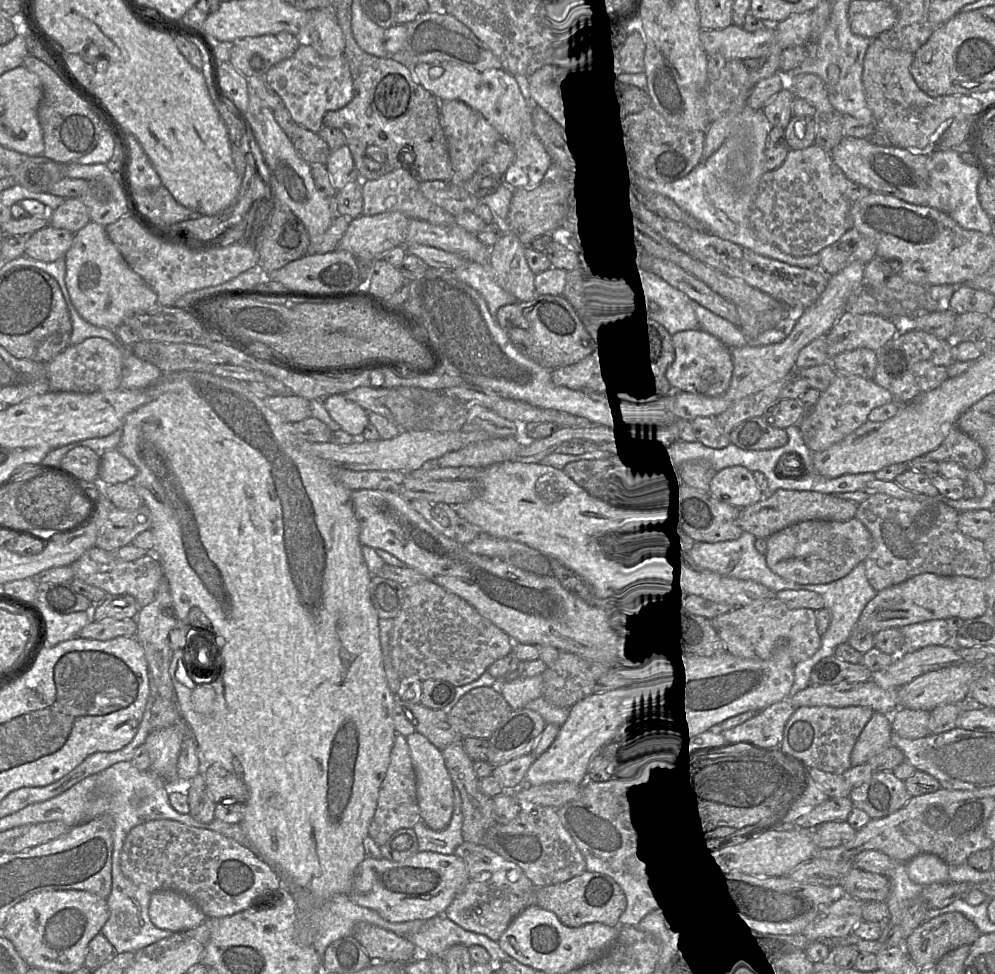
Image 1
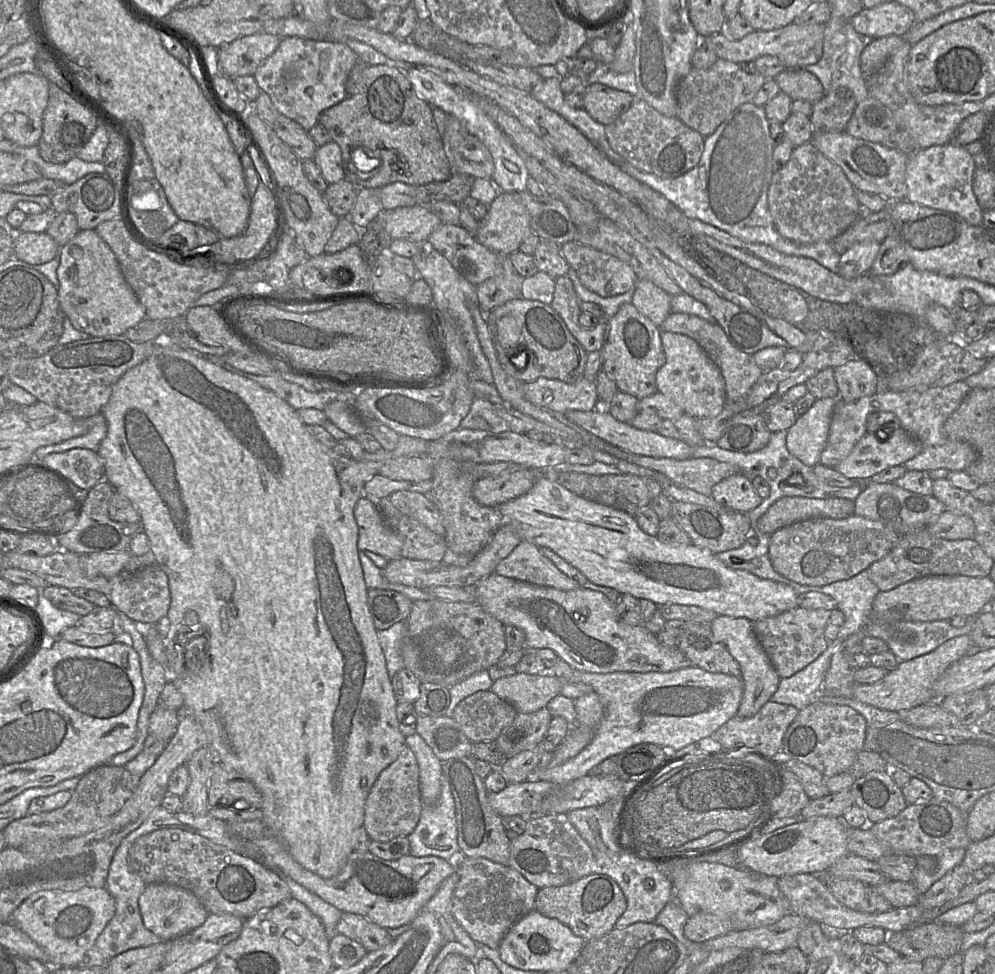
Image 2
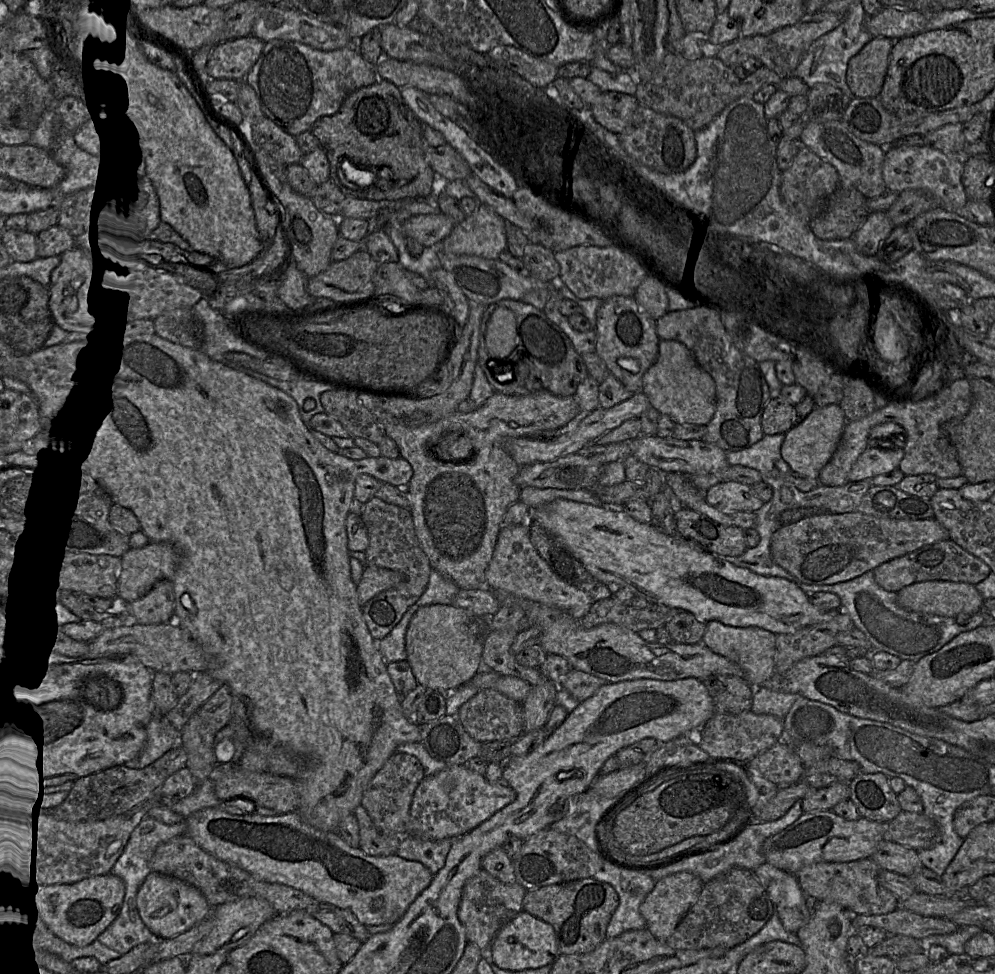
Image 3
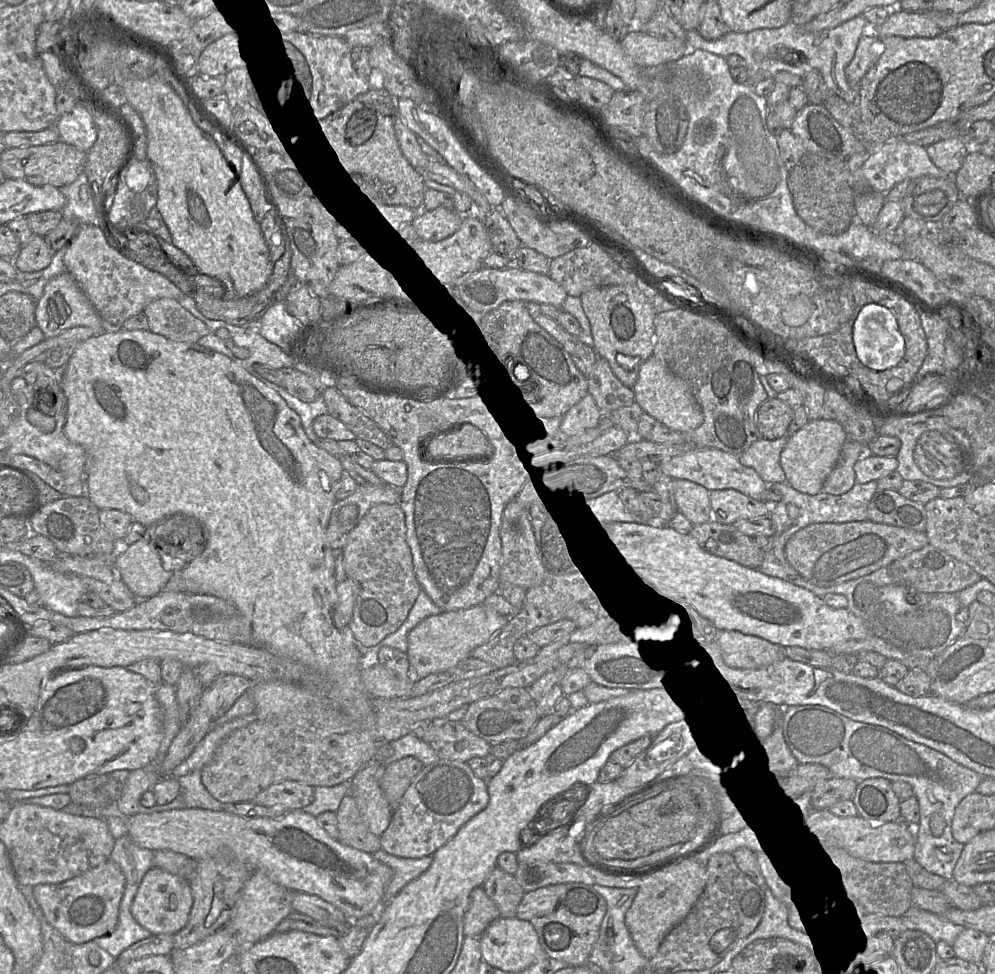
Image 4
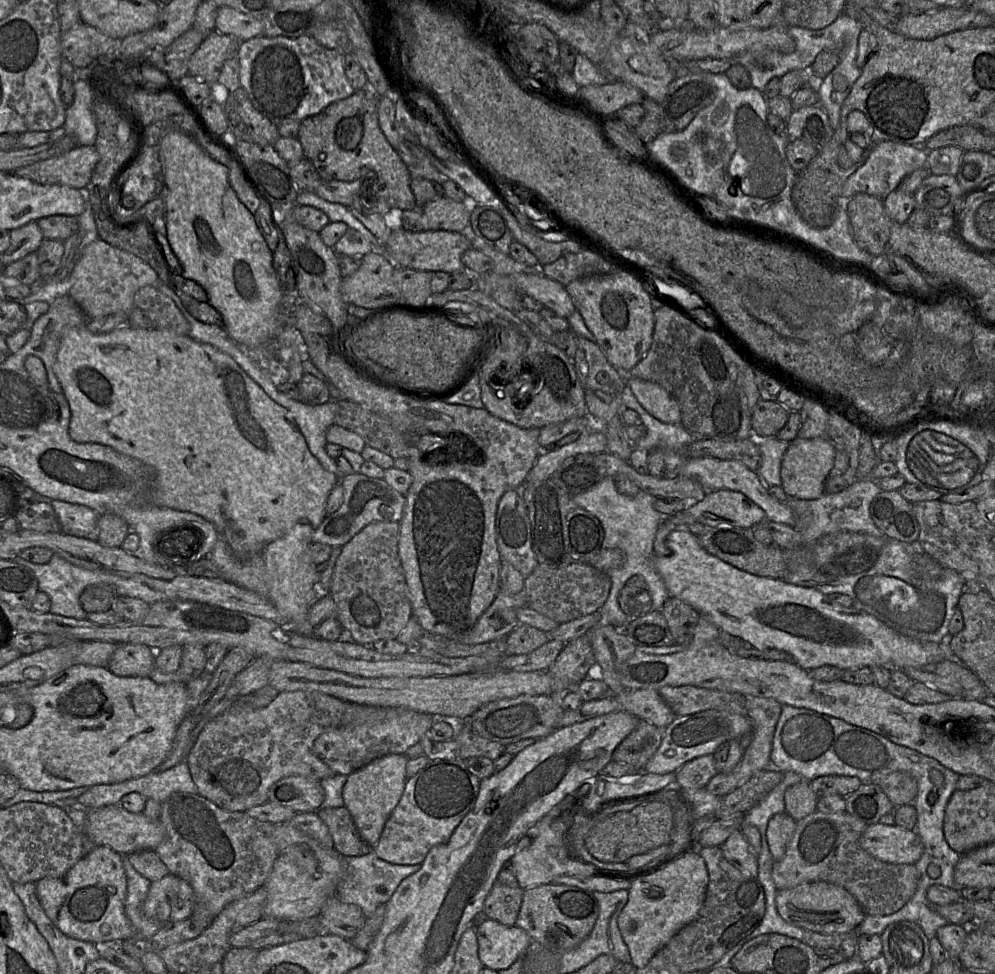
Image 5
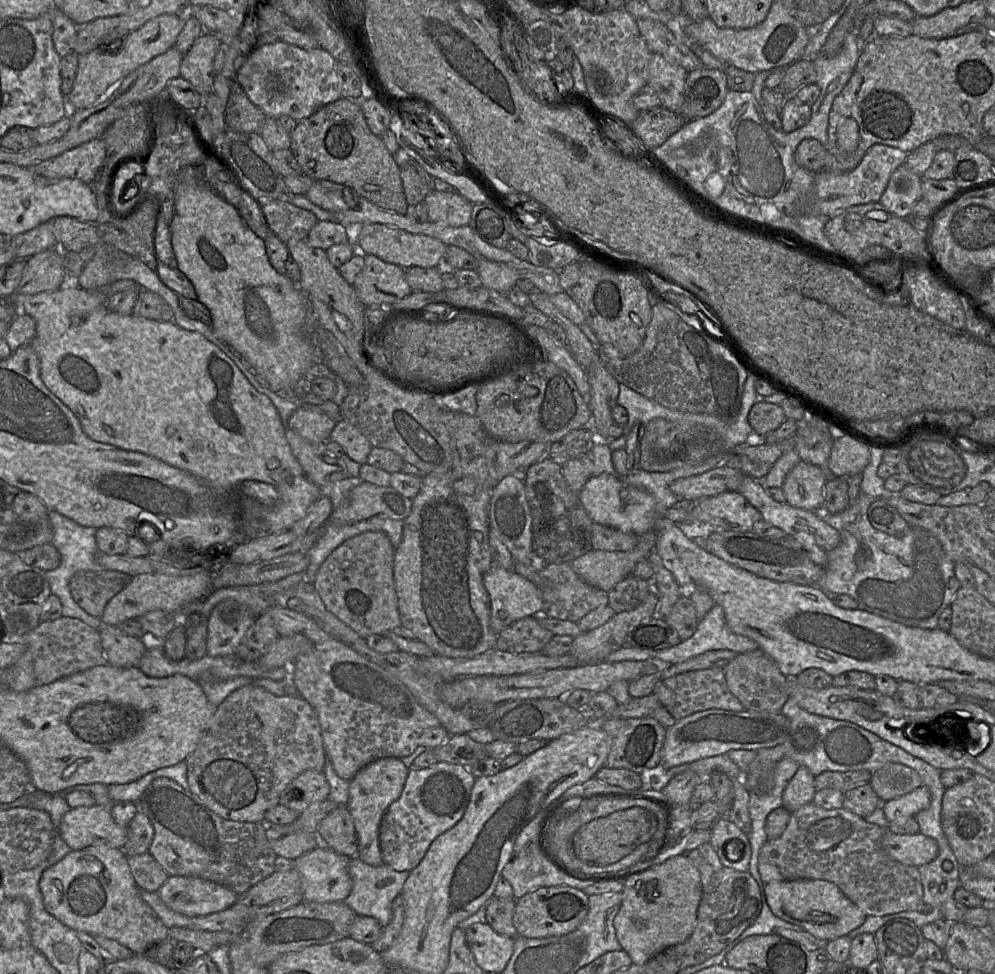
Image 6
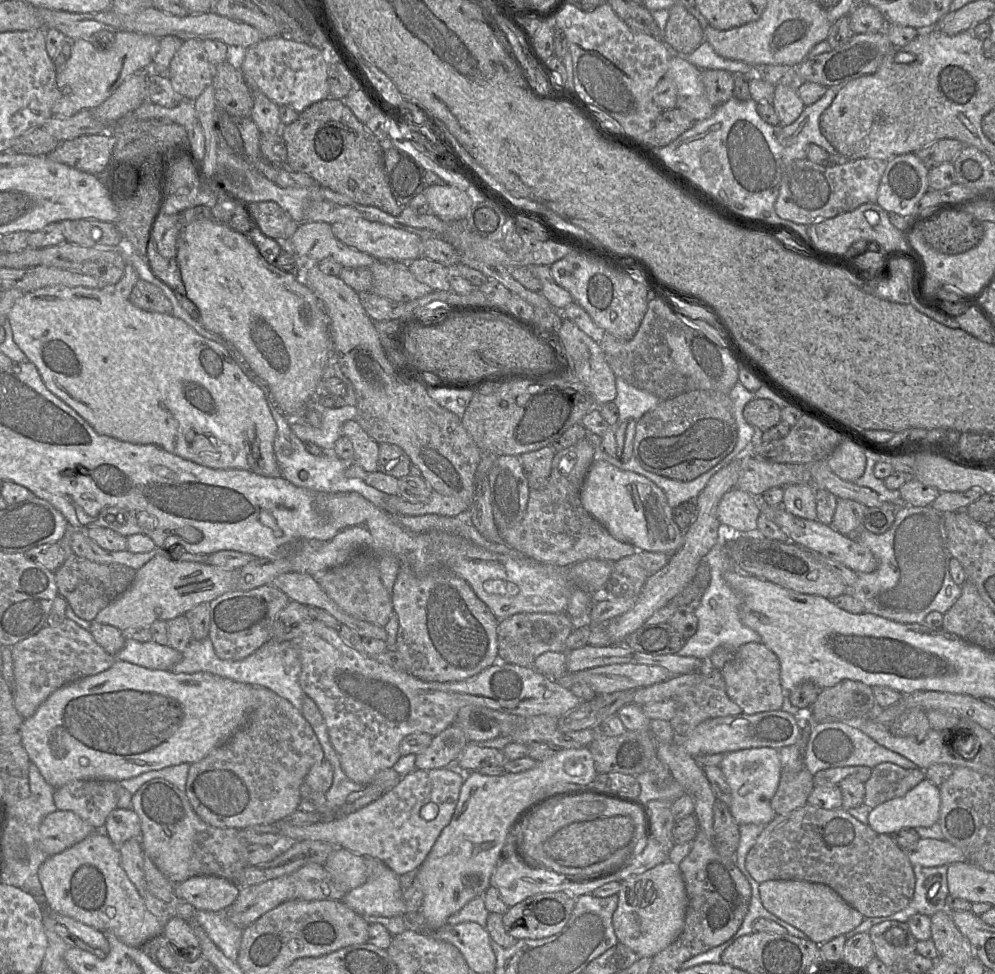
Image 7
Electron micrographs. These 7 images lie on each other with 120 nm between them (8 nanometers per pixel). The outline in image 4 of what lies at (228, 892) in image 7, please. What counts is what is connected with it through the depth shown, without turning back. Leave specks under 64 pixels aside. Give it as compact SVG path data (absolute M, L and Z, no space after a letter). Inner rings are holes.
M152 867L144 876L131 906L133 918L153 935L176 934L188 923L193 896L188 881L160 868Z

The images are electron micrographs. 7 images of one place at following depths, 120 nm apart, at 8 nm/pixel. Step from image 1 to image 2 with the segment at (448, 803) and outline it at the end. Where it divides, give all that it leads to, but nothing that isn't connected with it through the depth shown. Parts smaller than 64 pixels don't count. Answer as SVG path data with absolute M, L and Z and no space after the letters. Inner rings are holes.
M418 734L405 739L413 751L419 767L419 785L423 805L433 805L441 791L442 762Z

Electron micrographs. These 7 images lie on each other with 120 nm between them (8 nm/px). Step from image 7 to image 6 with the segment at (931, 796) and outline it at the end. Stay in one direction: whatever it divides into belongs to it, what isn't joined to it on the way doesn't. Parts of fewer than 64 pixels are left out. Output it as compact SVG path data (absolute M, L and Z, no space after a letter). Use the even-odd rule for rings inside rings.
M922 785L915 790L893 800L882 803L883 812L889 823L905 821L918 812L927 809L931 803L929 789Z

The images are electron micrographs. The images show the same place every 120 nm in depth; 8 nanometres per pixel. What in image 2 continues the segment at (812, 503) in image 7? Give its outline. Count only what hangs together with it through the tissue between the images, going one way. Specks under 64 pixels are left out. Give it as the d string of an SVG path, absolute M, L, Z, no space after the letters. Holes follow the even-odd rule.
M837 398L816 399L810 409L798 416L787 430L786 447L789 453L806 466L814 467L824 449Z

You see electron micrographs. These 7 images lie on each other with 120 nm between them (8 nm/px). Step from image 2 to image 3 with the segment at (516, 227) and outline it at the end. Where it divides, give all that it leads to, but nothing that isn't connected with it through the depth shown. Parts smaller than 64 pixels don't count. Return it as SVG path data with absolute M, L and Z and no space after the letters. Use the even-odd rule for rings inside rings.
M480 204L470 216L457 223L448 237L436 247L453 255L498 259L506 250L506 221L489 206Z

